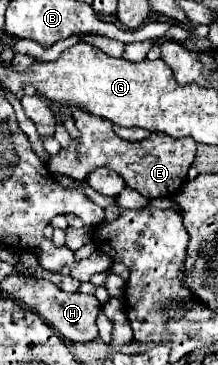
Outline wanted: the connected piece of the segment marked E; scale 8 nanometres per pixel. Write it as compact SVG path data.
M84 111L74 113L74 125L80 131L80 137L72 139L72 143L66 149L62 147L56 155L50 155L48 169L54 175L86 179L86 175L92 169L108 167L108 169L116 171L120 177L124 177L126 185L136 189L146 199L176 195L176 191L186 181L186 173L196 155L196 141L192 141L192 137L172 139L168 135L156 133L148 139L142 139L140 143L124 141L112 131L112 123L98 119L92 113L84 113Z

